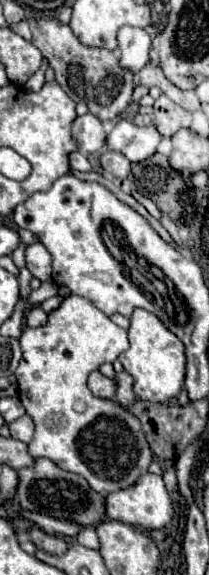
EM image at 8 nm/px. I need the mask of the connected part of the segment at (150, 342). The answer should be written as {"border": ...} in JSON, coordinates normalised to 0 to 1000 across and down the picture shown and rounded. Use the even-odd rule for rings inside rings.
{"border":[[[656,536],[627,550],[617,595],[627,595],[627,605],[598,609],[569,619],[569,626],[589,640],[646,657],[646,671],[636,671],[646,685],[675,696],[713,696],[713,699],[809,699],[847,692],[885,661],[876,595],[837,581],[818,581],[742,546],[675,536]]]}

